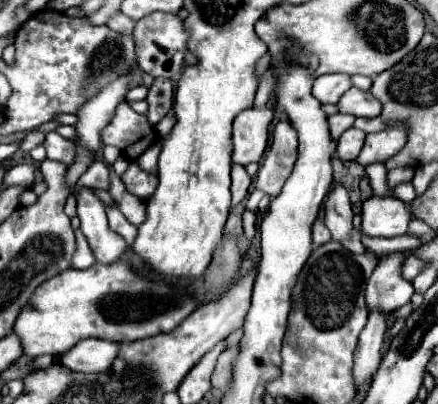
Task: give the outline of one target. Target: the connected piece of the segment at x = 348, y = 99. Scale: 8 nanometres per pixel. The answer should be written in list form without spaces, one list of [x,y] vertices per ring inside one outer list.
[[[354,86],[348,92],[344,92],[340,102],[338,102],[338,110],[344,114],[352,114],[352,116],[372,118],[372,116],[378,116],[382,110],[380,102],[376,102],[376,98],[372,98],[372,92],[362,92]]]

